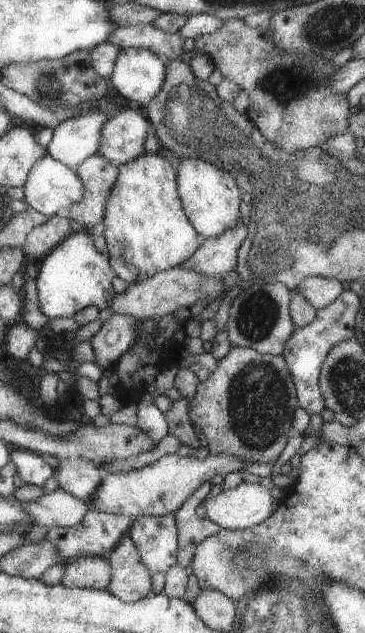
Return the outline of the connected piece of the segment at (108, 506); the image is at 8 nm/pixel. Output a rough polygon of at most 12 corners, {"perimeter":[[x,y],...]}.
{"perimeter":[[164,455],[108,473],[90,510],[164,516],[240,457]]}

